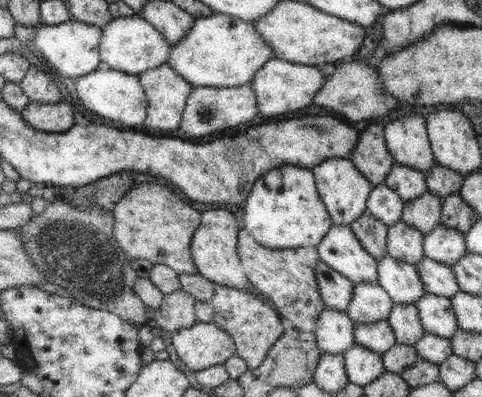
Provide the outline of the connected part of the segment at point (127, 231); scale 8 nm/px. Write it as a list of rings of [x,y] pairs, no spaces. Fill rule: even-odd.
[[[143,183],[131,189],[113,209],[113,236],[131,259],[148,259],[153,264],[167,265],[179,274],[198,273],[191,253],[194,232],[201,224],[201,213],[181,201],[169,187]]]

